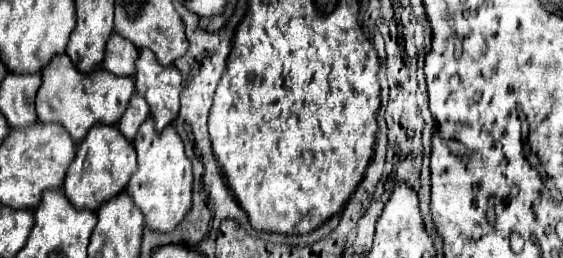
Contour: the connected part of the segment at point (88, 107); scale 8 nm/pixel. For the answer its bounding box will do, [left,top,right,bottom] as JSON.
[34,54,134,144]

